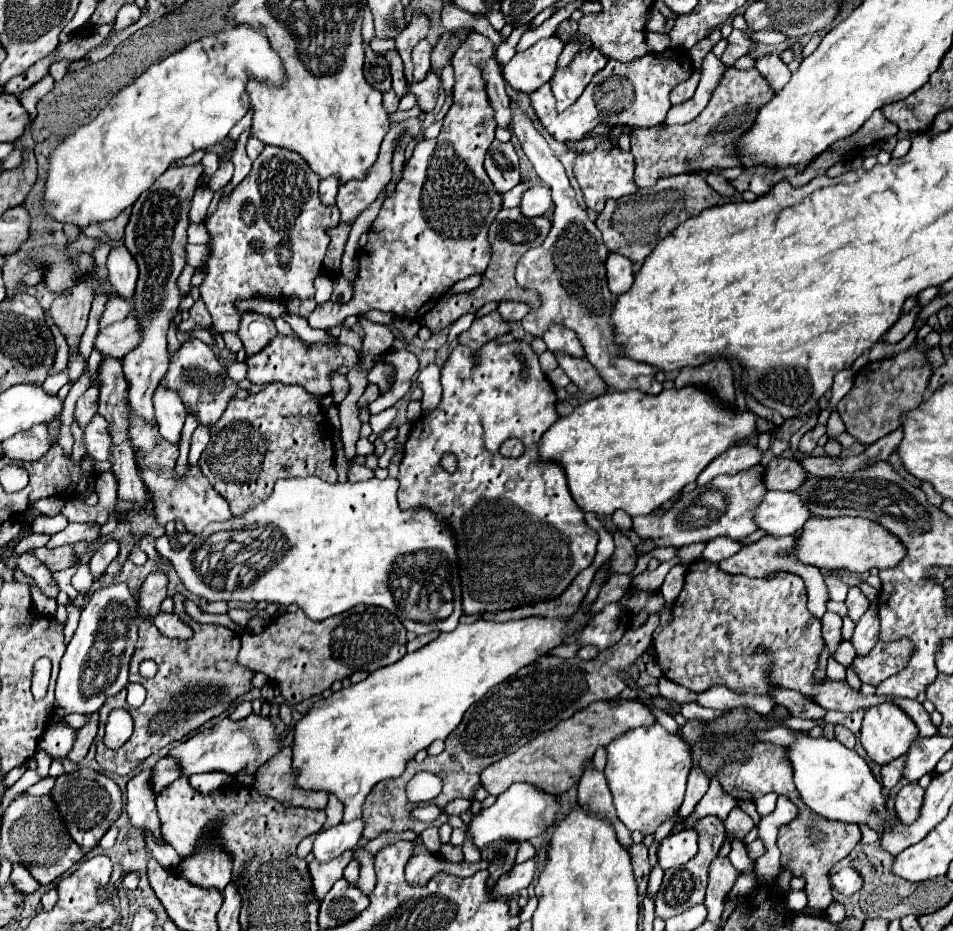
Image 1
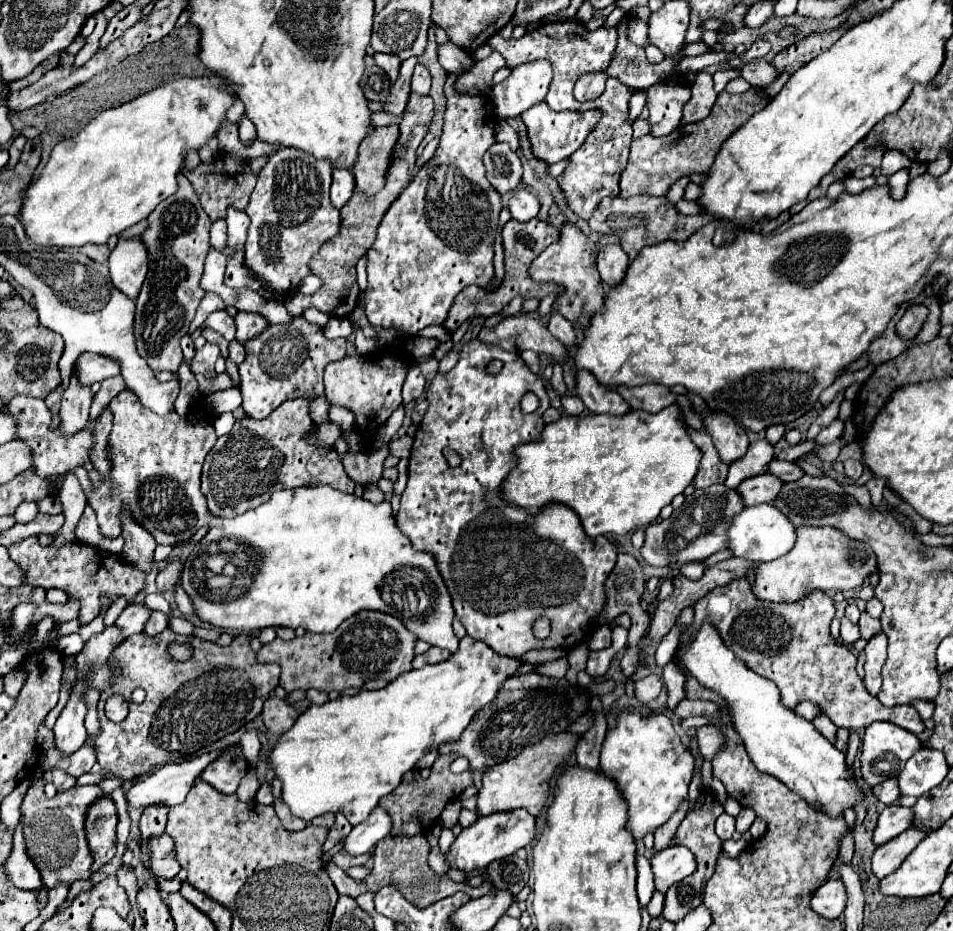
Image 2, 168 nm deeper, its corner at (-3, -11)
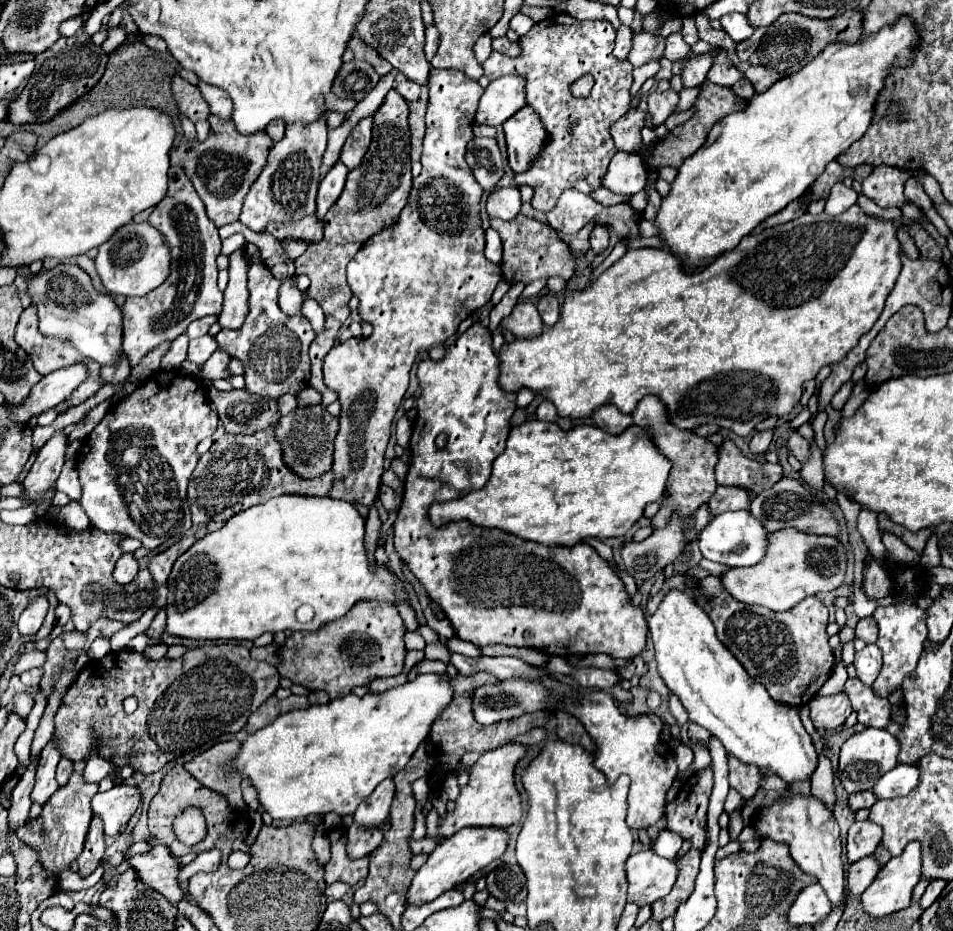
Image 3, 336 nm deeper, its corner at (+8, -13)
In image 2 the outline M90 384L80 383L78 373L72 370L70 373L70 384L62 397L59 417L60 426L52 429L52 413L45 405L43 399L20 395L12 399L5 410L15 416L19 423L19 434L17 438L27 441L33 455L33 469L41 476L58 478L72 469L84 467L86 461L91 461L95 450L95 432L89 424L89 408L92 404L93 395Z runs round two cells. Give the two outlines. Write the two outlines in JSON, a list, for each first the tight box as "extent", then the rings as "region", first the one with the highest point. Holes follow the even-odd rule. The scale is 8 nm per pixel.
[{"extent":[59,370,93,435],"region":[[[76,370],[71,371],[70,384],[63,394],[59,412],[64,435],[73,435],[90,425],[89,408],[93,400],[90,387],[90,384],[80,383]]]},{"extent":[5,395,95,478],"region":[[[20,395],[12,399],[5,410],[15,416],[16,422],[19,423],[19,434],[17,438],[27,441],[30,445],[33,455],[33,469],[41,476],[58,478],[72,469],[84,467],[86,461],[91,461],[94,457],[95,450],[95,432],[92,425],[84,427],[81,431],[73,435],[64,435],[61,426],[52,429],[52,413],[45,405],[43,399],[27,397]]]}]

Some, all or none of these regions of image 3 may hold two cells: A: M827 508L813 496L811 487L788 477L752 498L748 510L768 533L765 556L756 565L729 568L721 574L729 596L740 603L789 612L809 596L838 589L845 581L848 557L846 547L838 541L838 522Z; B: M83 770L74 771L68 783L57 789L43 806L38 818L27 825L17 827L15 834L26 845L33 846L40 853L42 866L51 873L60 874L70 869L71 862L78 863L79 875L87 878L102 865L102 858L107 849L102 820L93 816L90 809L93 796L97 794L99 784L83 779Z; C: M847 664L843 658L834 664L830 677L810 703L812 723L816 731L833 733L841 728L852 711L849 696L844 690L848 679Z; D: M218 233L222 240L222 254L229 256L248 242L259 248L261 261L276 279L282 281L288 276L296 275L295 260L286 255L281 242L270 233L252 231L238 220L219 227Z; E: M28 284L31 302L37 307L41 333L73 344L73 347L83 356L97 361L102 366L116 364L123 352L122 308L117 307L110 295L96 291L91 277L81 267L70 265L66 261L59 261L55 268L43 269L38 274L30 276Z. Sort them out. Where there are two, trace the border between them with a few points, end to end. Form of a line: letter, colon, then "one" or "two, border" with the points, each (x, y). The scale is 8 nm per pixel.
A: two, border (768, 534), (780, 528), (791, 527), (812, 534), (837, 537)
B: two, border (93, 816), (88, 824), (81, 851), (75, 857), (76, 860)
C: two, border (843, 690), (826, 696), (816, 695)
D: two, border (222, 240), (235, 232), (241, 232), (246, 241)
E: one

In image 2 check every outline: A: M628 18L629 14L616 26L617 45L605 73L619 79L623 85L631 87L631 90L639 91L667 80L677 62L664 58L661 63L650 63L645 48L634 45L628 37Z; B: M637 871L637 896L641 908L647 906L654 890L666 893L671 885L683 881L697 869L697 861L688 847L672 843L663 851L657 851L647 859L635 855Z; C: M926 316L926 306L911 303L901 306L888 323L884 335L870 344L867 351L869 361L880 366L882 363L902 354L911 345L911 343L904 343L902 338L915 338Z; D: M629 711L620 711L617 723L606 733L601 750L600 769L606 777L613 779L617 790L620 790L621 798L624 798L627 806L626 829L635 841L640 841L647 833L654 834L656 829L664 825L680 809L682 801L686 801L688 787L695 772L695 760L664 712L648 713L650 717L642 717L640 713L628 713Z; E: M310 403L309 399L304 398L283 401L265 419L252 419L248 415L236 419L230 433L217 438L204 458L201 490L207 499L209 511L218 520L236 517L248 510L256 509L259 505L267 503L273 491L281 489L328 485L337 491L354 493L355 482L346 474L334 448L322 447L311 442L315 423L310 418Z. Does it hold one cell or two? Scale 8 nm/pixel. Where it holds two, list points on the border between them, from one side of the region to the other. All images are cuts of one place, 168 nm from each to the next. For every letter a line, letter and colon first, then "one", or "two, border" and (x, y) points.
A: one
B: two, border (649, 859), (653, 874), (655, 889)
C: two, border (906, 305), (903, 315), (895, 324), (897, 334), (903, 337)
D: one
E: one

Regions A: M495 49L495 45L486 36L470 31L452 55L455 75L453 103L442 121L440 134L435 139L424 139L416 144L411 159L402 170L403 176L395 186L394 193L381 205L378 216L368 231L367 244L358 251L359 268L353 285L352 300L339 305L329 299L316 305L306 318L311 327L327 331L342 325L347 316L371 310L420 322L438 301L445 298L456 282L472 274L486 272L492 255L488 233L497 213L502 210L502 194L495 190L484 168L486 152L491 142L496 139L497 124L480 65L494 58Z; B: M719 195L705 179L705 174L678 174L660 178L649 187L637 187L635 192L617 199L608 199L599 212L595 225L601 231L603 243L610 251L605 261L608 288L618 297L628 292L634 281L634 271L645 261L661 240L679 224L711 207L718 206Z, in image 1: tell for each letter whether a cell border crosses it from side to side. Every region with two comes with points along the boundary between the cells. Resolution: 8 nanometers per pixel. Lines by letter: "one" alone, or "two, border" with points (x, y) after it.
A: one
B: two, border (610, 251), (616, 251), (625, 255), (635, 267)

